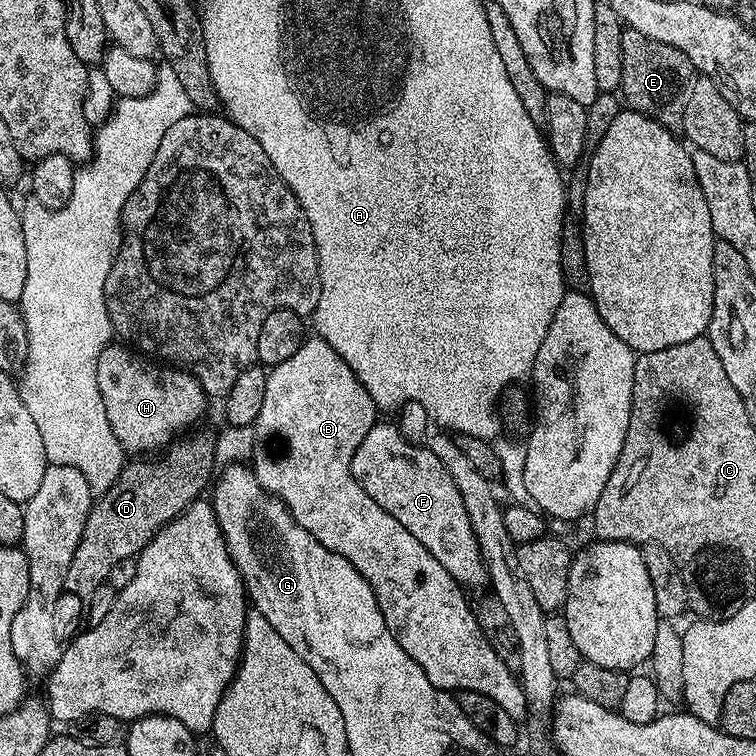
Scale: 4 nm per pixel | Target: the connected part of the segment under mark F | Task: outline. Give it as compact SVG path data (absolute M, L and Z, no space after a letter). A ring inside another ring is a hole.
M377 422L369 427L366 438L360 440L358 450L352 453L352 477L359 480L366 494L370 494L370 498L374 498L374 502L378 502L378 506L382 506L386 514L398 518L398 522L402 522L402 526L406 526L406 530L410 530L410 534L414 534L414 538L418 538L418 542L422 542L422 546L426 546L426 550L430 550L430 554L434 554L434 558L442 562L444 569L455 578L457 584L468 590L488 584L488 571L474 538L462 494L458 494L454 478L450 478L446 466L438 462L432 451L404 439L395 423Z

